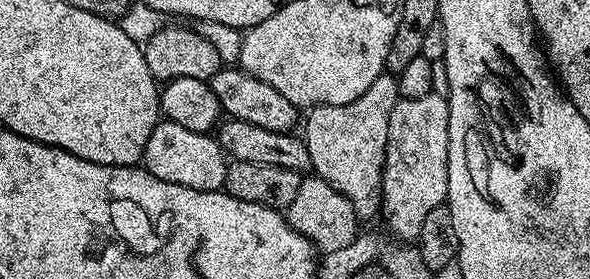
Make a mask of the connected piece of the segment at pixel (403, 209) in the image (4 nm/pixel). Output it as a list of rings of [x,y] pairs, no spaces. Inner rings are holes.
[[[443,94],[401,98],[390,113],[386,161],[382,173],[382,219],[400,241],[419,240],[422,220],[432,210],[445,206],[448,198],[448,146],[450,109]]]

